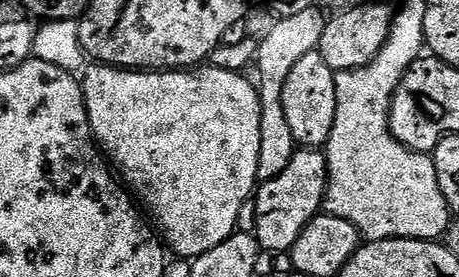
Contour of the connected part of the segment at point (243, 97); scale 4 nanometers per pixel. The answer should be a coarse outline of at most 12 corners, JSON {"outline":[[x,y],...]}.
{"outline":[[212,64],[84,71],[93,137],[168,249],[238,229],[260,95]]}

